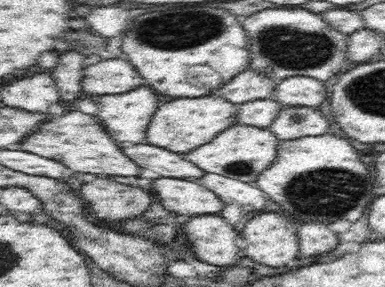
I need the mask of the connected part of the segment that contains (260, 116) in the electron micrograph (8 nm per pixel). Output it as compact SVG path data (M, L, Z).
M273 97L242 102L237 105L237 123L267 128L277 118L282 107Z

